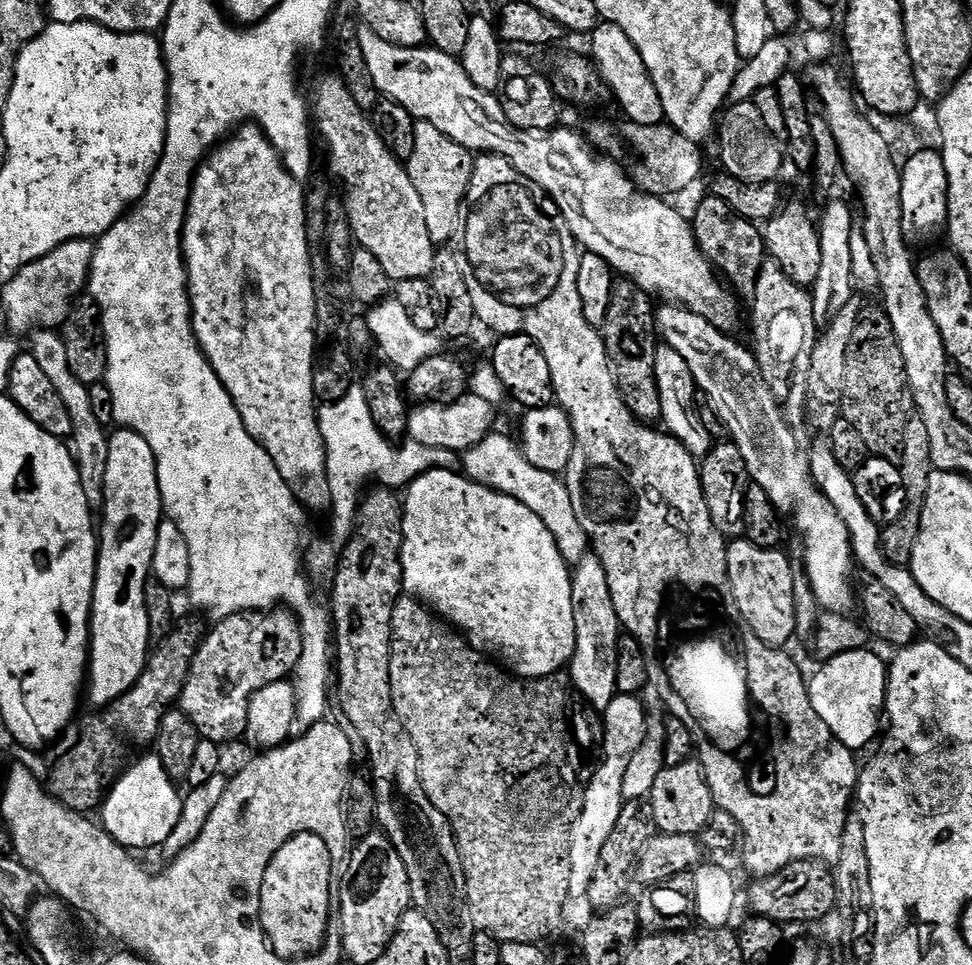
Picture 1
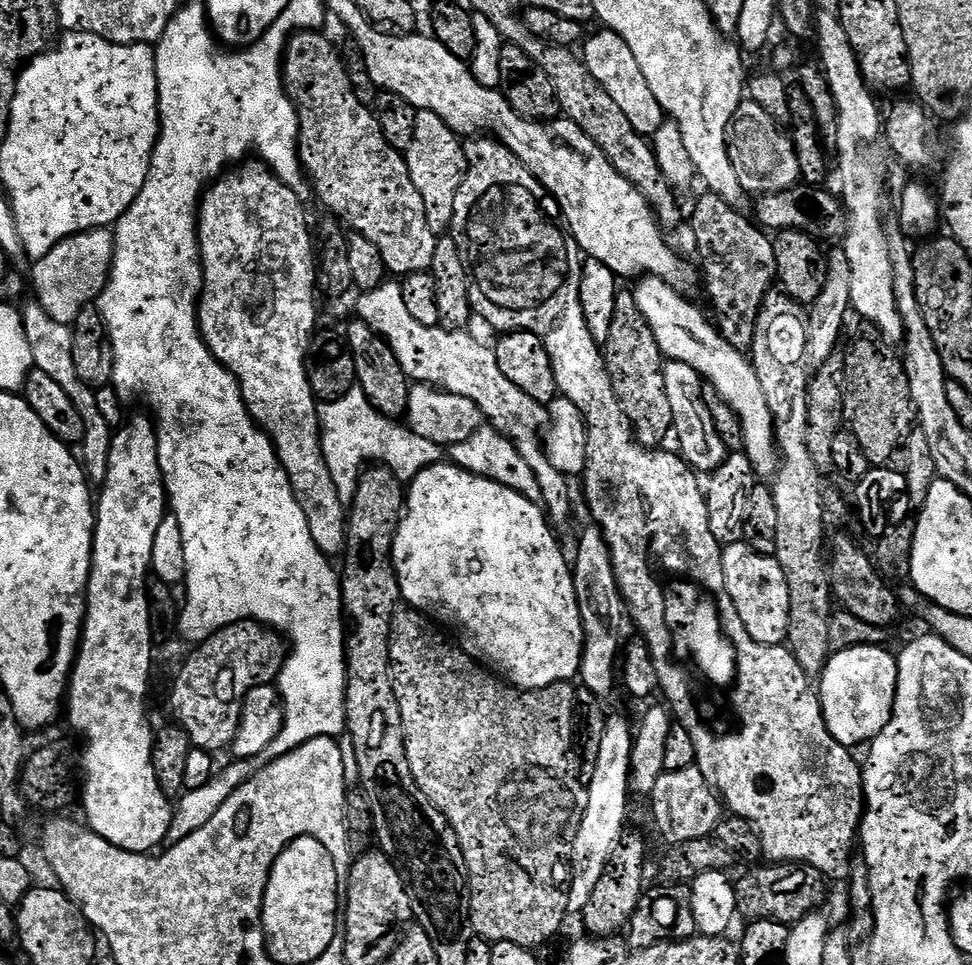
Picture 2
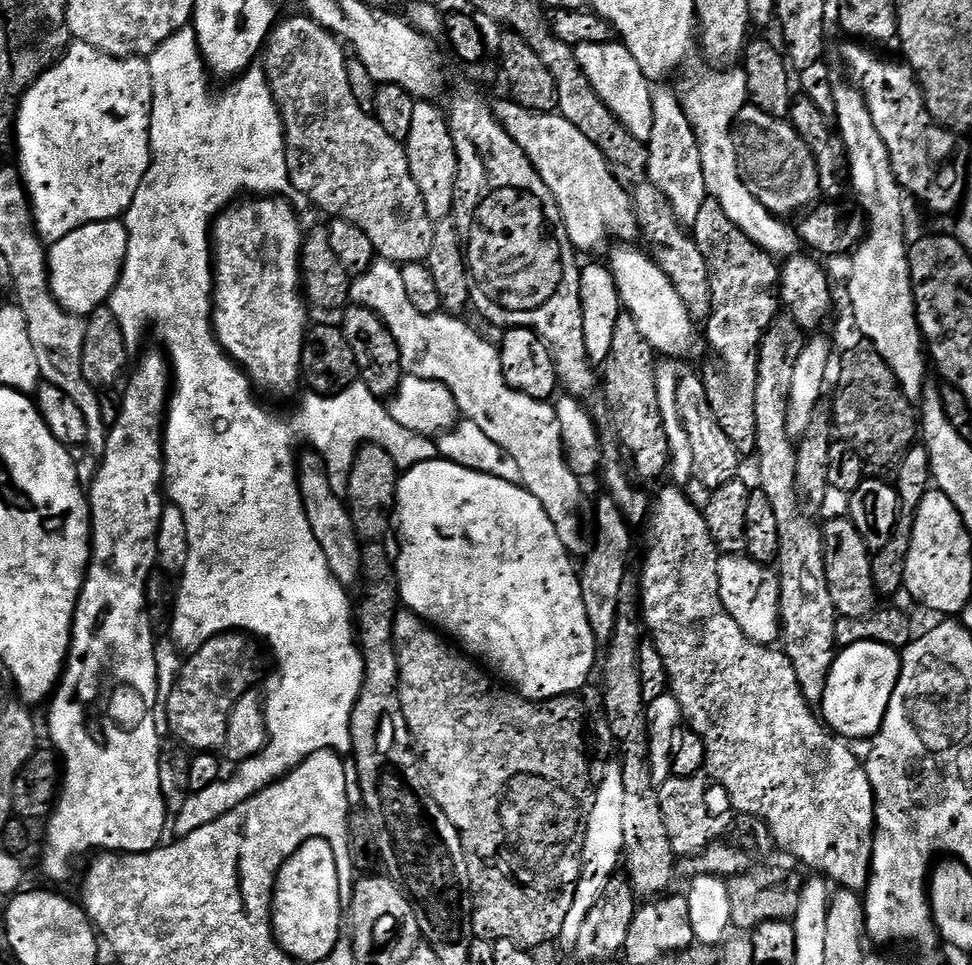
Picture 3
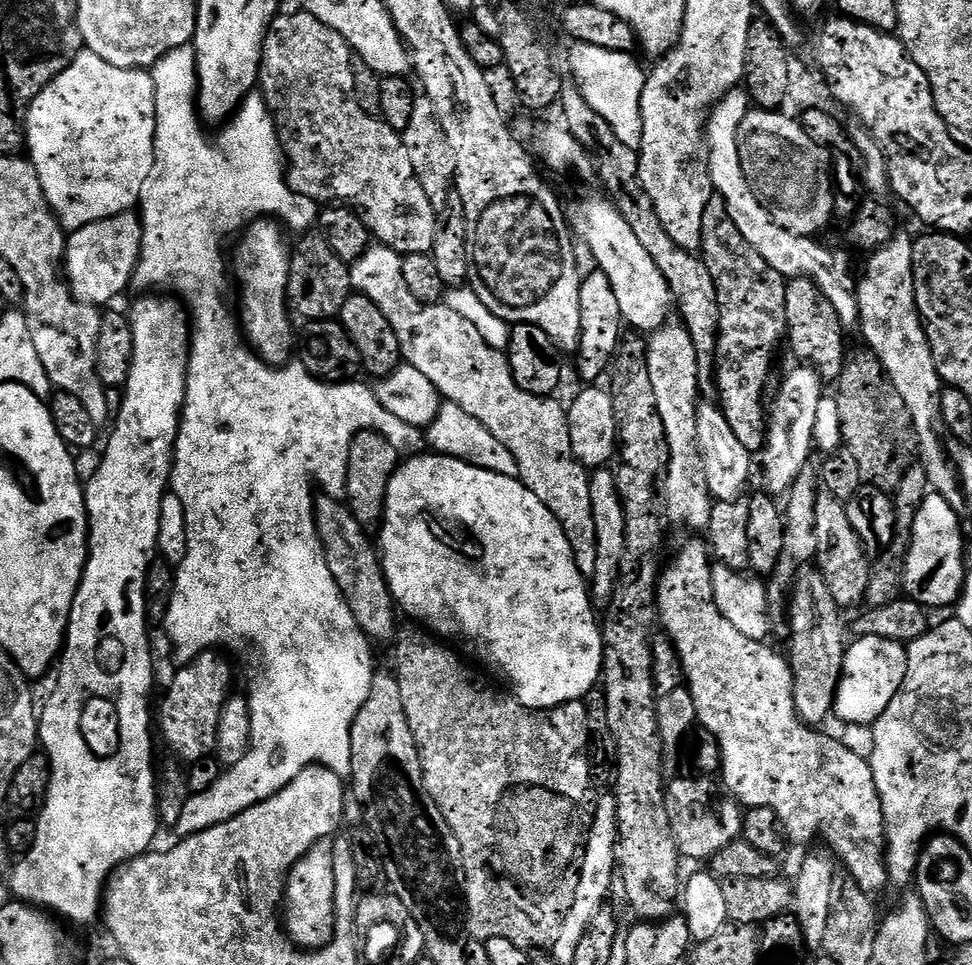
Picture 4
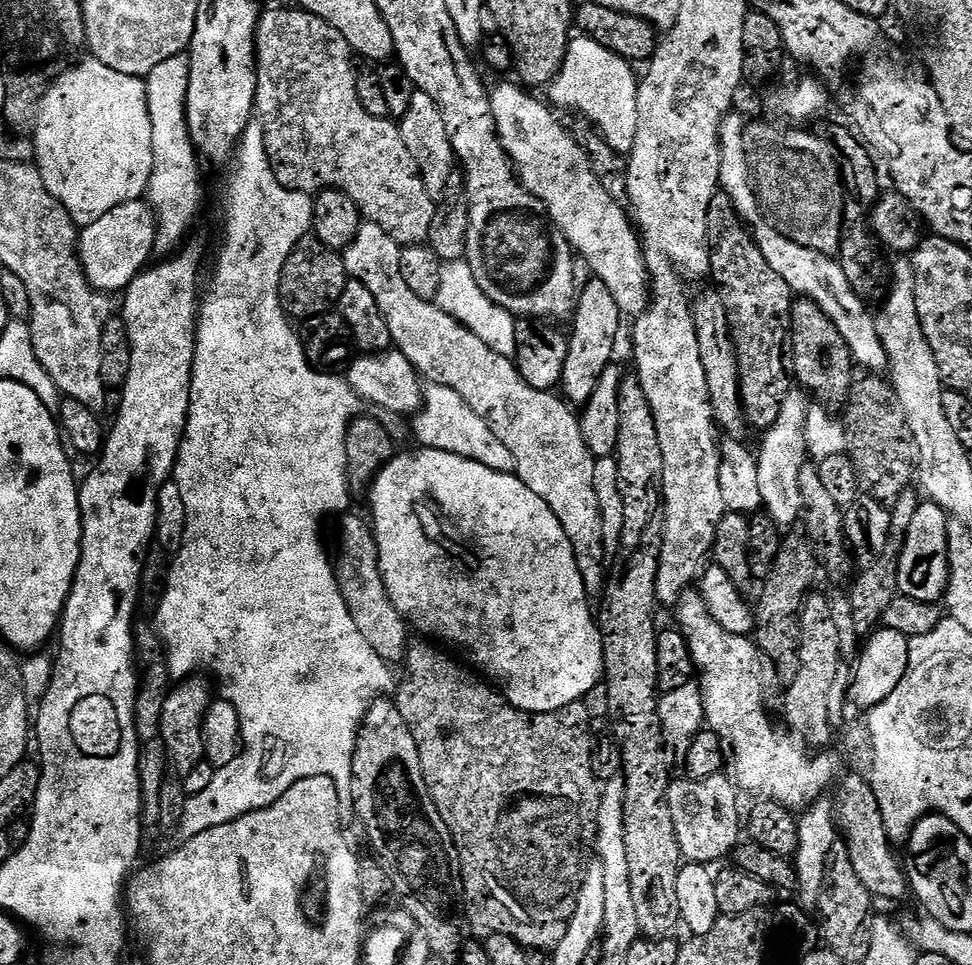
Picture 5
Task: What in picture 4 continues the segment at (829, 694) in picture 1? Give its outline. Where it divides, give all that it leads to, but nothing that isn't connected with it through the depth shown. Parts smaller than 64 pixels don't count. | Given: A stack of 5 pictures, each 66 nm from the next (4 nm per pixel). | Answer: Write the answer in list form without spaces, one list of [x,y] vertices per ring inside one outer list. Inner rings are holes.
[[[873,636],[853,639],[847,645],[842,674],[836,686],[835,719],[845,720],[848,724],[875,724],[886,706],[894,702],[894,694],[898,694],[907,669],[908,650],[905,645]]]

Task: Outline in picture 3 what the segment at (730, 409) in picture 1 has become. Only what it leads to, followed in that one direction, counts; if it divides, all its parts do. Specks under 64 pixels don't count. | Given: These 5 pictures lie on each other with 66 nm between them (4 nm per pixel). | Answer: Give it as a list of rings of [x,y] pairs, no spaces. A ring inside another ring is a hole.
[[[620,246],[620,249],[610,259],[612,276],[620,291],[621,305],[627,315],[638,322],[638,328],[650,346],[666,358],[681,358],[688,356],[696,348],[697,321],[682,306],[682,298],[678,298],[678,290],[666,278],[666,274],[656,265],[647,251],[632,248],[636,246]]]

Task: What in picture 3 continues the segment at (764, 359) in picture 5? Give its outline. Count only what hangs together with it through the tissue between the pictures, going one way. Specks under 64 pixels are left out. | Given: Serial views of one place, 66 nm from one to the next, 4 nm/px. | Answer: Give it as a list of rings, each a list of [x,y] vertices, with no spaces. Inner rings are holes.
[[[714,199],[702,202],[702,210],[698,210],[698,216],[690,225],[690,231],[695,238],[695,244],[702,251],[702,256],[707,258],[707,268],[710,270],[711,284],[711,314],[709,314],[706,327],[708,327],[708,340],[712,348],[724,360],[725,370],[732,374],[732,386],[736,389],[736,396],[726,389],[720,388],[709,391],[710,406],[714,410],[714,418],[718,418],[718,426],[730,442],[740,452],[741,457],[751,457],[756,450],[758,442],[758,422],[754,414],[754,395],[757,393],[757,370],[760,361],[760,344],[766,330],[777,319],[779,303],[779,267],[777,261],[757,246],[752,239],[734,226],[730,218],[726,218],[726,210],[718,206]]]

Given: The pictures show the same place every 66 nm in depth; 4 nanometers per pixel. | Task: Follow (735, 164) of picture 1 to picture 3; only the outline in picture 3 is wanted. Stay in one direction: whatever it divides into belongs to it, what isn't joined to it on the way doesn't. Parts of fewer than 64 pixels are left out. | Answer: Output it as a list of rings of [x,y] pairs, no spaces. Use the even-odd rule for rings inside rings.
[[[746,106],[738,114],[732,137],[740,177],[746,182],[750,194],[754,194],[754,198],[758,198],[773,216],[788,218],[791,212],[799,213],[817,203],[816,195],[822,191],[822,185],[814,154],[810,154],[787,119],[779,120],[758,108]]]

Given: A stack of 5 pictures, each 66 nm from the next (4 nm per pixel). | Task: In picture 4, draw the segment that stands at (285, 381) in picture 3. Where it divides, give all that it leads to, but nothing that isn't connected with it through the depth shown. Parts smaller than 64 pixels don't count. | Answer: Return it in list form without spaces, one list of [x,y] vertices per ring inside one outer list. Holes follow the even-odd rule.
[[[261,218],[247,227],[240,246],[240,284],[244,287],[244,309],[239,309],[238,316],[242,321],[242,332],[252,351],[273,366],[283,366],[294,356],[293,317],[288,302],[290,244],[284,241],[284,235],[285,229],[275,219]]]

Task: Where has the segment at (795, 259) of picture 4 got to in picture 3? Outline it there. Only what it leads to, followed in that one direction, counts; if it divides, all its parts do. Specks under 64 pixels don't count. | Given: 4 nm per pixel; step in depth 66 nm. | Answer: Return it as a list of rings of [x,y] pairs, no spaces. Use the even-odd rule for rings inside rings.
[[[733,66],[727,70],[708,70],[701,80],[696,80],[682,97],[684,112],[692,123],[694,134],[698,138],[698,146],[702,154],[702,174],[706,178],[706,190],[709,197],[726,210],[726,218],[734,222],[744,234],[757,244],[762,251],[773,258],[795,256],[801,251],[802,241],[797,229],[792,228],[781,217],[773,216],[746,186],[740,177],[740,167],[736,157],[736,147],[732,137],[738,114],[749,103],[747,94],[747,78],[743,67]]]

